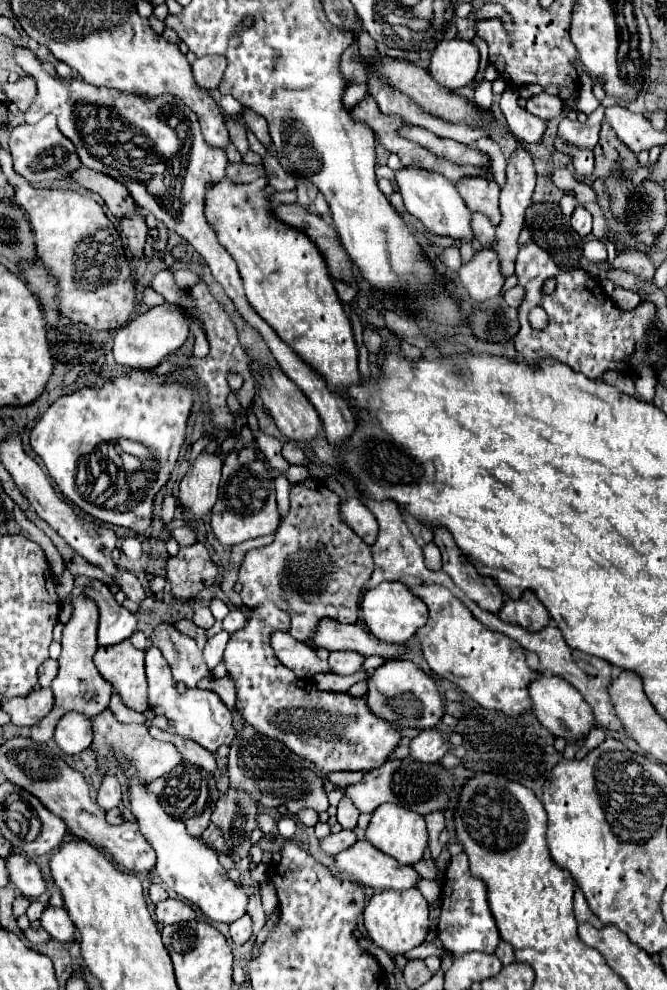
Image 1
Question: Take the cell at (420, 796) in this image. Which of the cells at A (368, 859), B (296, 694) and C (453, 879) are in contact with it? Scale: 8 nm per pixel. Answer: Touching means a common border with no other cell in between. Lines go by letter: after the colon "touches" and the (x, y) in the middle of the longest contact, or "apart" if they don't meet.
A: apart
B: touches (378, 766)
C: apart

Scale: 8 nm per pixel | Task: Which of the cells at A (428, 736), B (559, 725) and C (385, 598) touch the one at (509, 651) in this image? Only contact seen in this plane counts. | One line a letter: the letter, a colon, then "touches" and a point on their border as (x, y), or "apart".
A: apart
B: touches (528, 692)
C: touches (426, 607)

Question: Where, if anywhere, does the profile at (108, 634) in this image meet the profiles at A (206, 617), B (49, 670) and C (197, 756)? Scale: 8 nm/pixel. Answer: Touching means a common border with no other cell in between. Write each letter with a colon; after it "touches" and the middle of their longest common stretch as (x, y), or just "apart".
A: apart
B: apart
C: apart

